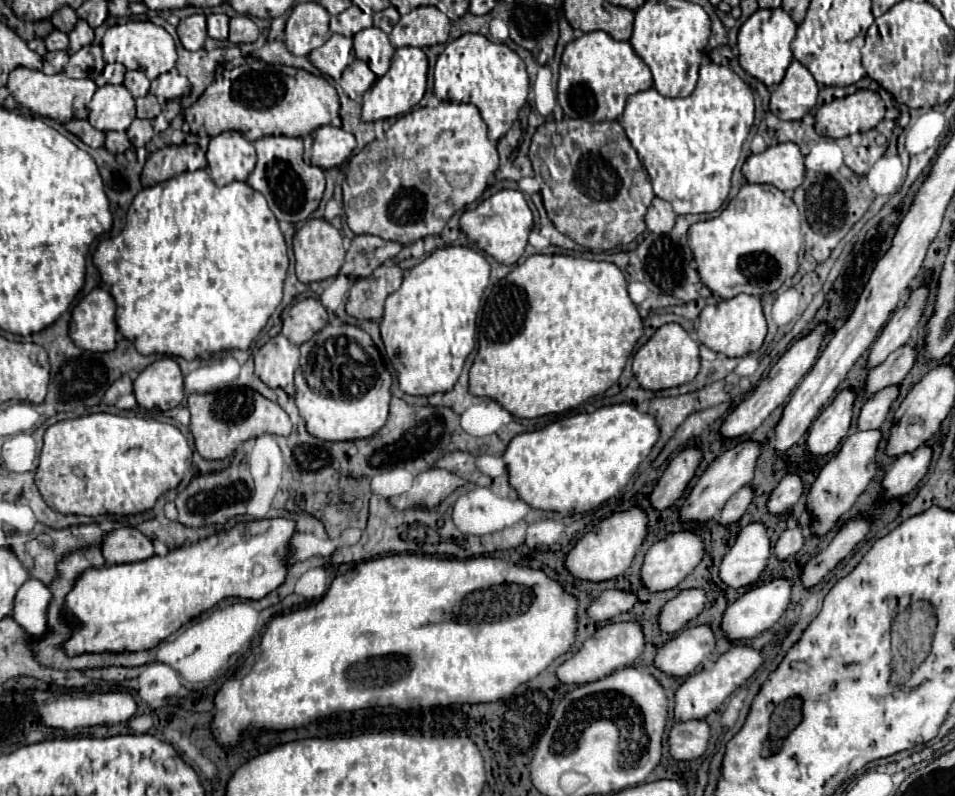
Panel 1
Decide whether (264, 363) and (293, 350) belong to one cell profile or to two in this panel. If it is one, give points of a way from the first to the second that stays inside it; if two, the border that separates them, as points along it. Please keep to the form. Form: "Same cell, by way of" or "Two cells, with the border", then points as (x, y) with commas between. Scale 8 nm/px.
Same cell, by way of (282, 362)

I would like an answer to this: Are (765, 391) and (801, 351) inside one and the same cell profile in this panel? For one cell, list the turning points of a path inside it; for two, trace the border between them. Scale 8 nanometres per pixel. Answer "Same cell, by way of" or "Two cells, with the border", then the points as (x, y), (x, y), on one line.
Same cell, by way of (785, 371)

